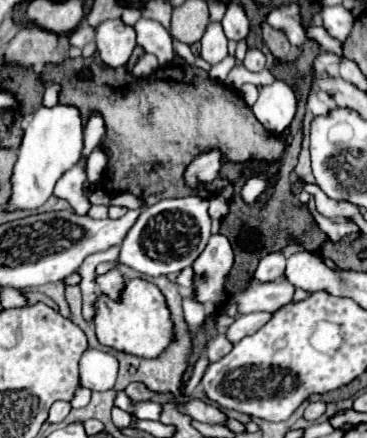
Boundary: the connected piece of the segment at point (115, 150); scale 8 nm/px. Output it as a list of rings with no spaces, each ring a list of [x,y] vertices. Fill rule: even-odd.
[[[137,46],[127,66],[117,70],[101,70],[97,66],[97,110],[107,124],[105,146],[109,148],[109,168],[103,180],[103,188],[113,196],[115,192],[131,192],[141,196],[147,204],[159,198],[181,198],[195,194],[185,184],[185,168],[193,162],[193,156],[221,148],[225,162],[279,162],[285,150],[281,136],[271,136],[257,124],[251,108],[241,96],[225,86],[207,78],[207,72],[191,66],[159,68],[149,78],[133,78],[131,68],[143,54]],[[171,70],[185,72],[187,82],[177,82]]]

